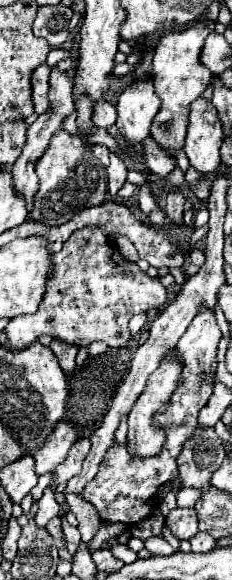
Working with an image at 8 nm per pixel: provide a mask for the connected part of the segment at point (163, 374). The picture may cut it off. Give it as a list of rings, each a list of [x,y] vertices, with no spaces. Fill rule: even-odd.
[[[161,360],[159,368],[151,374],[151,378],[147,380],[147,386],[143,390],[143,394],[139,396],[139,402],[135,402],[135,406],[131,408],[131,414],[129,414],[129,434],[127,434],[127,446],[129,446],[129,452],[133,456],[151,456],[151,454],[157,454],[163,446],[163,432],[153,428],[153,416],[157,414],[159,408],[163,408],[173,390],[177,388],[177,380],[179,380],[179,374],[181,374],[181,364],[179,362],[169,362],[169,360]]]

